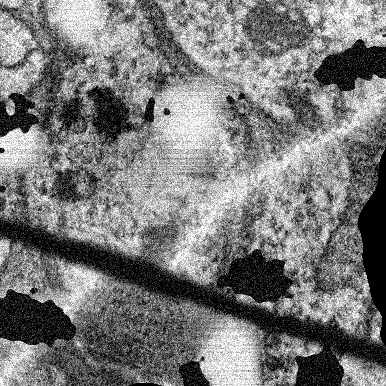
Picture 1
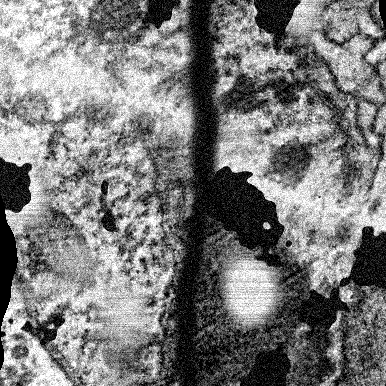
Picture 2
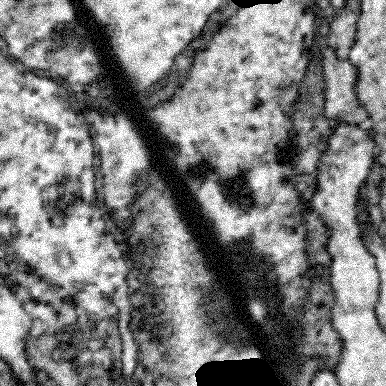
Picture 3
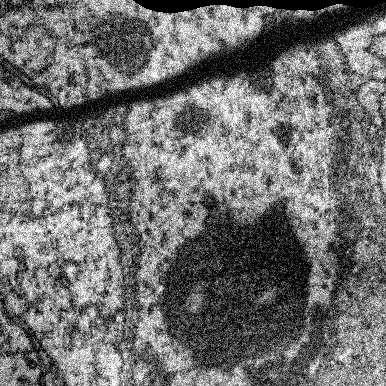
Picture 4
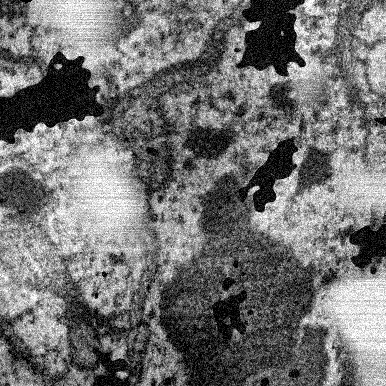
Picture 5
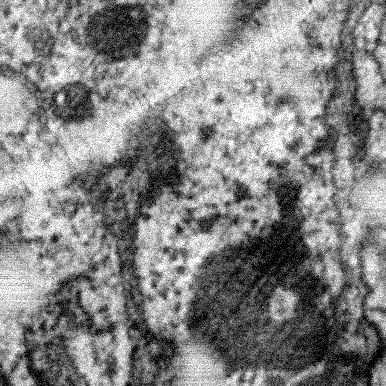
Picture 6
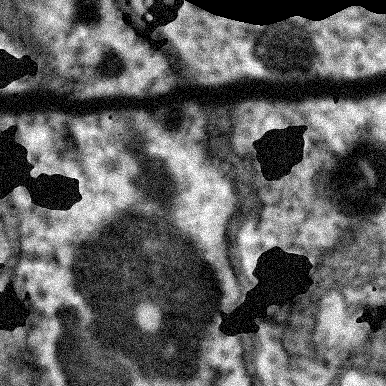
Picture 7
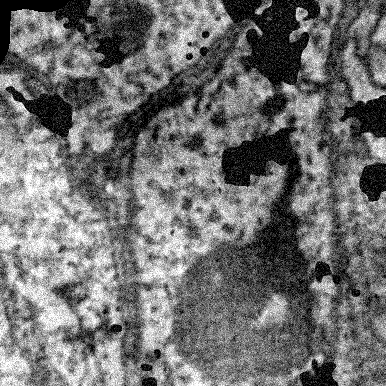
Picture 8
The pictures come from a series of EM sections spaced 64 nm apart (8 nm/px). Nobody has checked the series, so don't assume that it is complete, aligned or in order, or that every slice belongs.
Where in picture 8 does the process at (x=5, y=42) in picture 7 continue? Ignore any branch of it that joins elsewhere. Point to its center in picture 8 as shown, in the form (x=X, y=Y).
(x=366, y=23)

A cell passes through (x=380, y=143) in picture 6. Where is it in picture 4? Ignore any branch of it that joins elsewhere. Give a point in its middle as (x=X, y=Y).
(x=371, y=90)

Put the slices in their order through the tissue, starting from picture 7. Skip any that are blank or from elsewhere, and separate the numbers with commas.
7, 5, 2, 1, 4, 8, 6, 3

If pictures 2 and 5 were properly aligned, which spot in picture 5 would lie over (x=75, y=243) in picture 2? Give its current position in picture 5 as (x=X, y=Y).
(x=43, y=238)

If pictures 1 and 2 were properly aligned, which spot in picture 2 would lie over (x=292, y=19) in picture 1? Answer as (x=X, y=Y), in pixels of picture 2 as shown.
(x=109, y=10)

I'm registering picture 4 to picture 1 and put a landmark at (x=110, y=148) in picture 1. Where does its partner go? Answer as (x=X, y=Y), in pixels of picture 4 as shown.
(x=267, y=102)

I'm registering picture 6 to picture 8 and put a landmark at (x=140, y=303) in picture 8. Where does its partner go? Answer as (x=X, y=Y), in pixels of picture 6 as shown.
(x=149, y=297)

